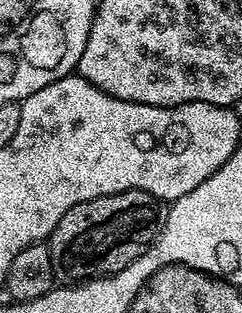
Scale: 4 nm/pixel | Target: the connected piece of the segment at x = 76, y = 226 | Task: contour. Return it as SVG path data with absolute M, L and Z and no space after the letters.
M142 190L108 194L75 204L75 208L67 211L63 220L55 224L47 239L53 277L61 284L80 284L94 278L108 278L127 268L131 260L139 260L139 256L147 252L149 245L161 233L162 225L161 199Z

